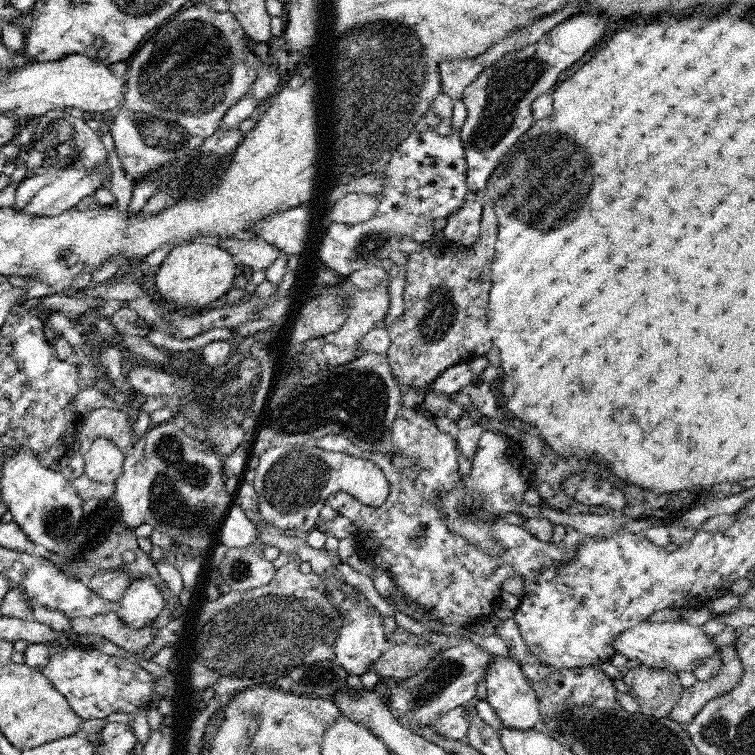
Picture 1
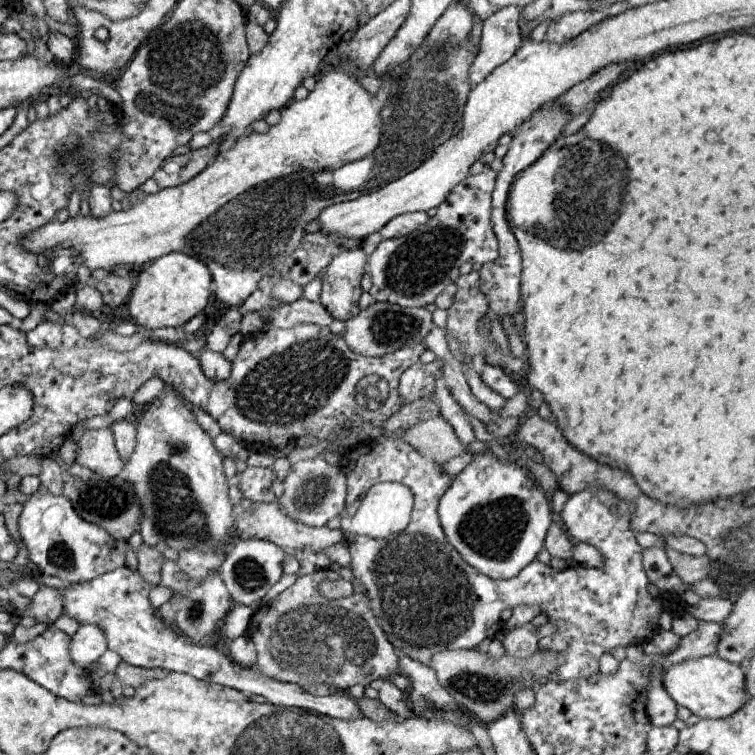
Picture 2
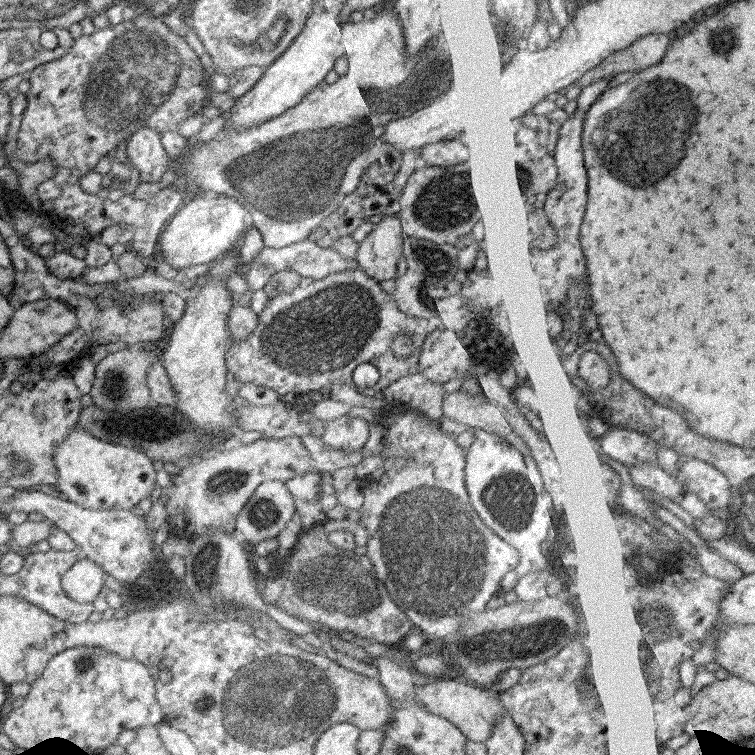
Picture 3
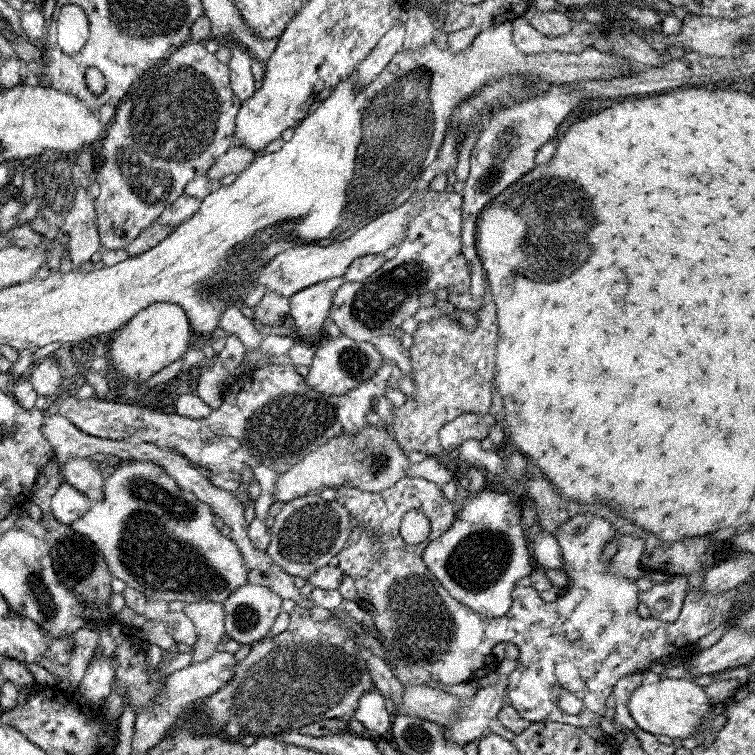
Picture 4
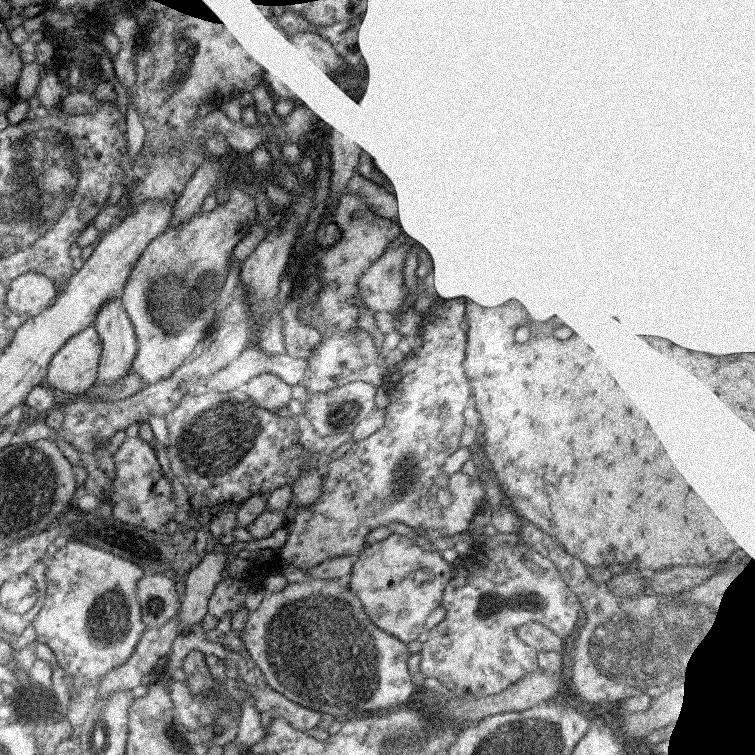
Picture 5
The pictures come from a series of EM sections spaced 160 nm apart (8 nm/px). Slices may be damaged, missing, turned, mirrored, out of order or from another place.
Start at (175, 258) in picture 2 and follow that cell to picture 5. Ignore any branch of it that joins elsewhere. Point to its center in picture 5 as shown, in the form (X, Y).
(74, 372)

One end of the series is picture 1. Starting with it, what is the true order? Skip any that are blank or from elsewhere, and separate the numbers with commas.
1, 4, 2, 3, 5

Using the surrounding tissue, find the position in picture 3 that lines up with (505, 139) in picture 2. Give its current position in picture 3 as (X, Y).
(583, 75)

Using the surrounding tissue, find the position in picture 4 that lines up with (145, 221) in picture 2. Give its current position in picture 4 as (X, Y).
(124, 284)

